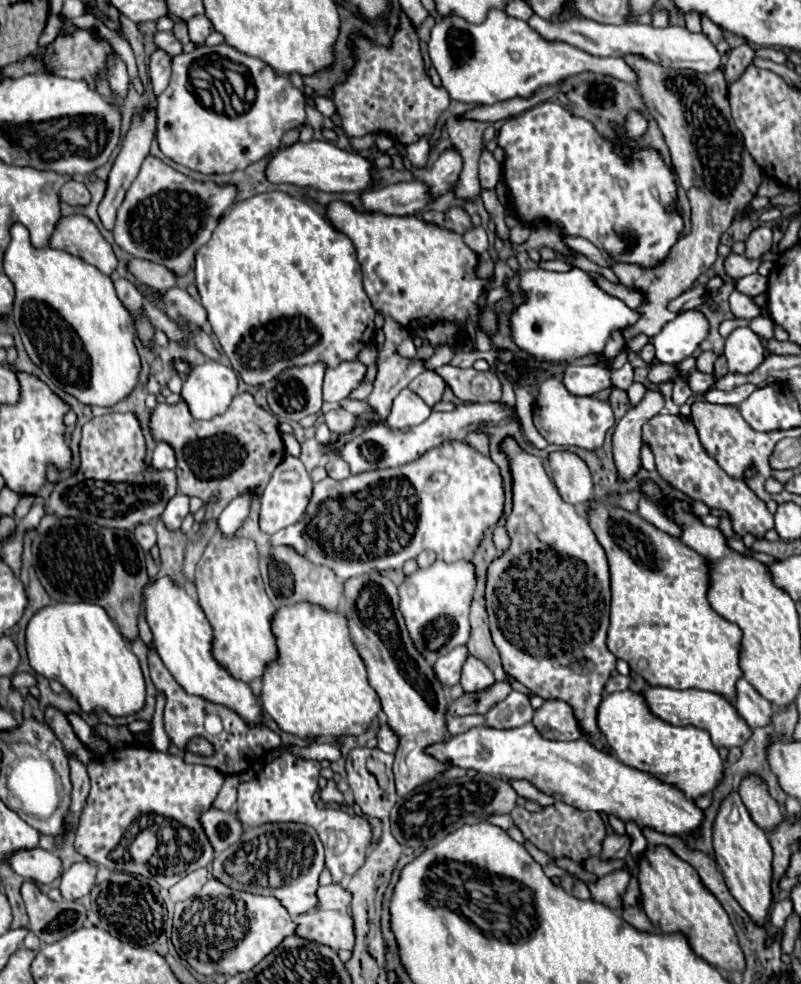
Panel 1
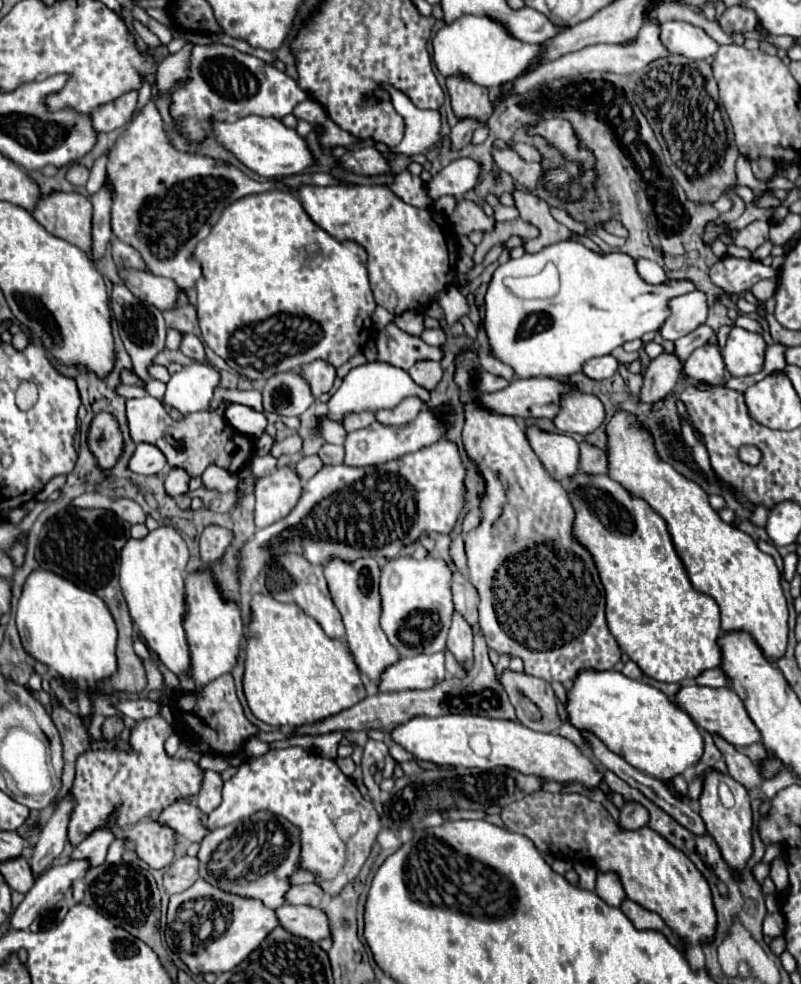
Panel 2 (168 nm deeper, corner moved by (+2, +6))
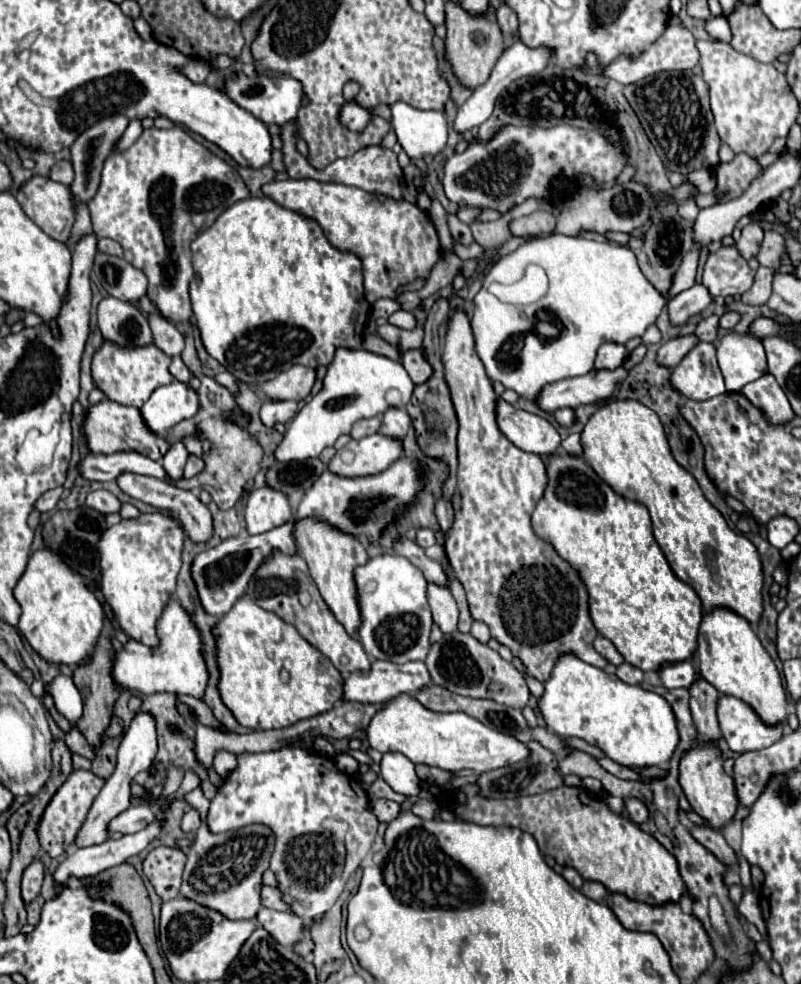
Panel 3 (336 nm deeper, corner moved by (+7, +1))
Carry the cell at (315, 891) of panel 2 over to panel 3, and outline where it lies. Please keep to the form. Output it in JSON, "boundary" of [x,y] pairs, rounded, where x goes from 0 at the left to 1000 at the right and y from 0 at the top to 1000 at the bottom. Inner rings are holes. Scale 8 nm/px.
{"boundary":[[[333,899],[326,901],[326,920],[336,922],[336,924],[346,924],[346,926],[356,926],[358,924],[358,920],[351,914],[348,903],[346,901],[333,901]]]}

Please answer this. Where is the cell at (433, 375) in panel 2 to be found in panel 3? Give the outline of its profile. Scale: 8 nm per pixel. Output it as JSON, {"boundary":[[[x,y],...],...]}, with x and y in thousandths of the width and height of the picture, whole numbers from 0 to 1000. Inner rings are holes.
{"boundary":[[[521,355],[521,357],[506,357],[503,359],[503,373],[511,379],[513,387],[521,389],[521,391],[531,389],[538,383],[538,379],[541,379],[541,375],[533,369],[533,365],[531,365],[531,361],[528,361],[526,355]]]}

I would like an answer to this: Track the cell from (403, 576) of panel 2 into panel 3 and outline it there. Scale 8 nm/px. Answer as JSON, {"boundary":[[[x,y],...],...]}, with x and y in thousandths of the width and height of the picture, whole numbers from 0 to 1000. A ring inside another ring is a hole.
{"boundary":[[[471,564],[441,580],[441,590],[451,617],[451,641],[446,641],[446,647],[456,662],[488,674],[531,672],[541,629],[533,613],[533,590],[526,580],[506,566]]]}

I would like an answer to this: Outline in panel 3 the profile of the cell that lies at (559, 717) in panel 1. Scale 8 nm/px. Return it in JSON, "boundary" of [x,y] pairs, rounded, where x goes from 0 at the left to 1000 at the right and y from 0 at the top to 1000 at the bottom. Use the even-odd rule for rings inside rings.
{"boundary":[[[566,641],[553,645],[551,651],[538,653],[531,676],[536,678],[541,694],[561,700],[563,704],[583,706],[591,710],[615,710],[643,721],[655,718],[660,712],[660,700],[653,686],[610,655],[598,653],[588,643]]]}

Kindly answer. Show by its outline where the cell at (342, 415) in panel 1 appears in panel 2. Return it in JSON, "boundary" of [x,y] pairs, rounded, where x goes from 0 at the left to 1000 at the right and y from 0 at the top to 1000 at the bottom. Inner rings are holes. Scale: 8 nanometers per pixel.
{"boundary":[[[439,419],[427,425],[427,433],[432,435],[432,439],[457,435],[464,429],[467,429],[467,419]]]}

